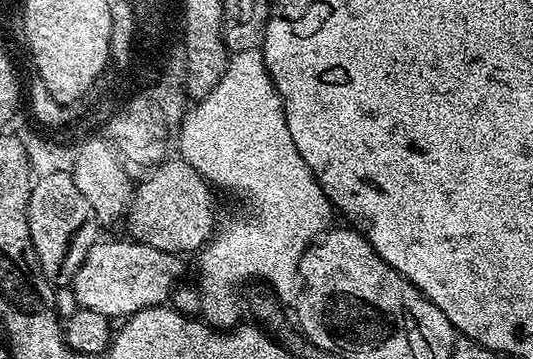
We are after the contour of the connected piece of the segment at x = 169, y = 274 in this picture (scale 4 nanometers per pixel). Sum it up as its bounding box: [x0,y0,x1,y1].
[70,239,185,319]

